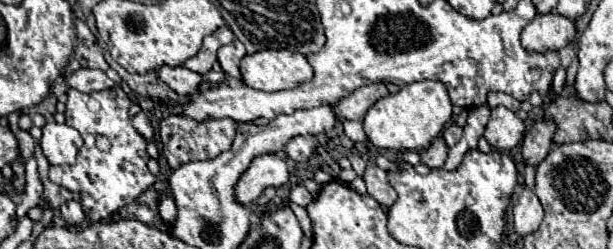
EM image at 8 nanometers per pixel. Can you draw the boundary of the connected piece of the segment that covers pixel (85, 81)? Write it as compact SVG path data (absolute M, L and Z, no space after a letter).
M77 69L75 73L71 73L65 81L69 87L83 91L83 93L93 93L93 91L103 91L109 87L115 87L117 83L113 83L103 71L97 69Z

